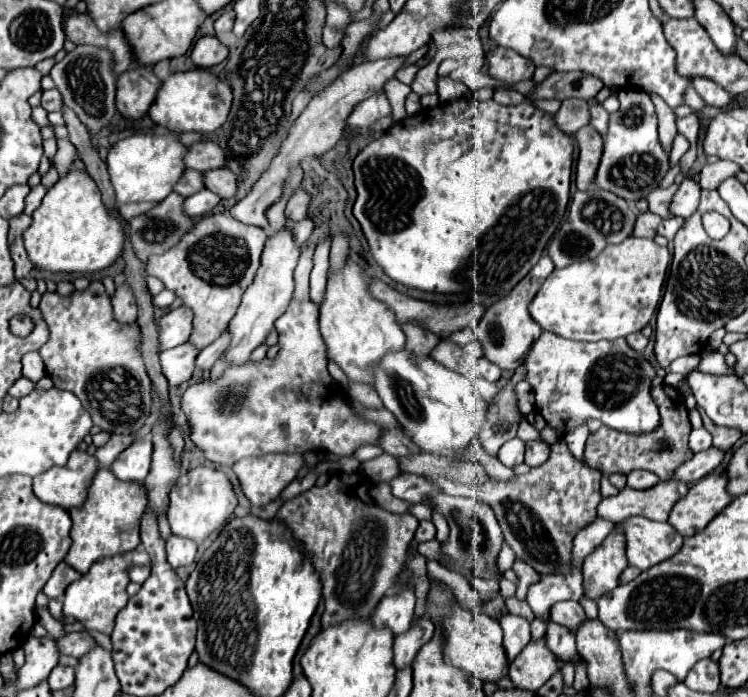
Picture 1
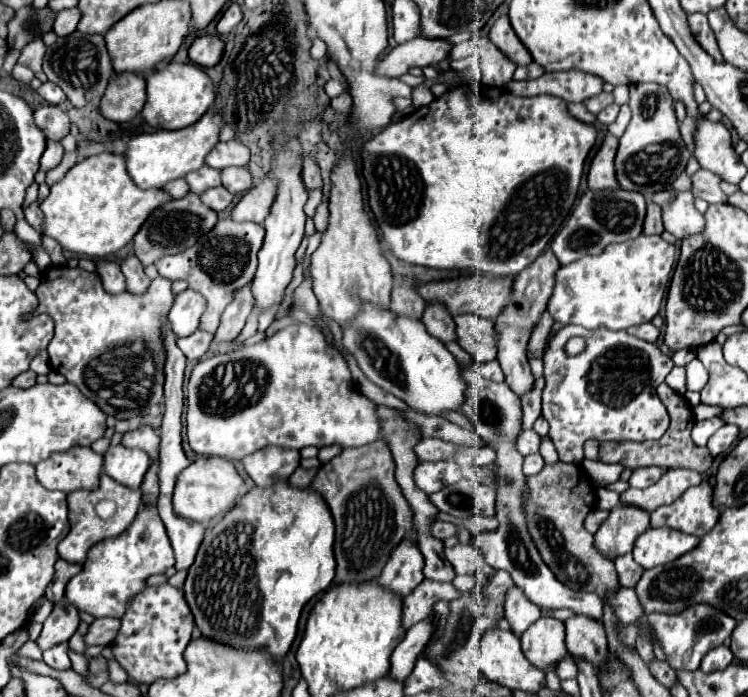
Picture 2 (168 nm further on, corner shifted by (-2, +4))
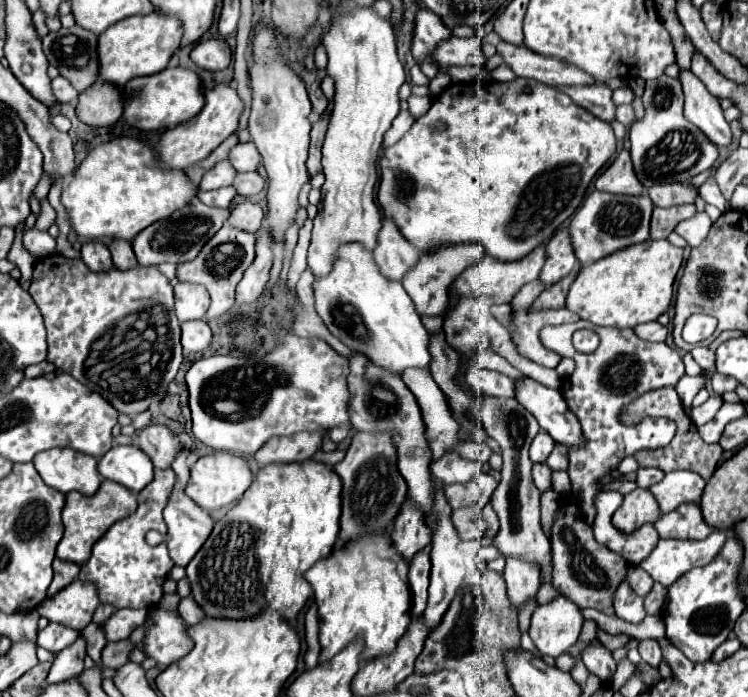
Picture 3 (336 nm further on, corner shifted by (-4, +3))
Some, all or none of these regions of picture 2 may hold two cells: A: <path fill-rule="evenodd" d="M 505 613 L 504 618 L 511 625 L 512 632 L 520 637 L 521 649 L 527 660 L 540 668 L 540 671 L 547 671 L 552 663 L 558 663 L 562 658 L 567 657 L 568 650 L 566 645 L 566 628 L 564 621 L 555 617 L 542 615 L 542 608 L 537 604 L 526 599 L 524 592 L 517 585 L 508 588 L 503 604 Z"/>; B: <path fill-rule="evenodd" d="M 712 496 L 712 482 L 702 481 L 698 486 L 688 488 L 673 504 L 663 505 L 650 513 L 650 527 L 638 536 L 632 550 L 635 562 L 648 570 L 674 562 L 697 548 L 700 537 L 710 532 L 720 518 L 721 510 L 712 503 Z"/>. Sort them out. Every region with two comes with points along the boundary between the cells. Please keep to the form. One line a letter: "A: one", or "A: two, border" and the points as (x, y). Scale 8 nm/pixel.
A: two, border (542, 615), (530, 626), (519, 636)
B: two, border (650, 527), (659, 527), (666, 524), (671, 528), (699, 537)

